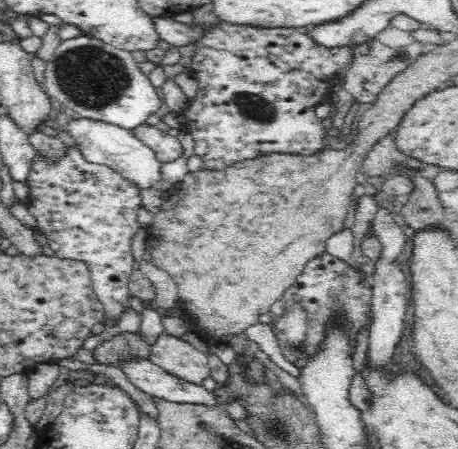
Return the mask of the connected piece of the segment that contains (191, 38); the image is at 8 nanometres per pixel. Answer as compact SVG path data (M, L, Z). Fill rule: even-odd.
M153 17L155 30L161 39L172 46L185 46L186 44L196 44L205 34L209 23L204 24L184 24L175 21L172 17Z

